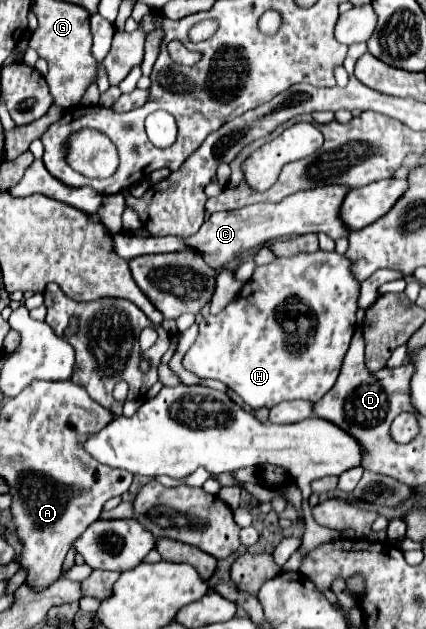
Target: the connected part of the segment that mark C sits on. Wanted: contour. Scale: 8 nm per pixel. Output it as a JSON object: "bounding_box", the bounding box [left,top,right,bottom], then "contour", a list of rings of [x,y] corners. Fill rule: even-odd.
{"bounding_box":[113,186,347,270],"contour":[[[321,186],[315,190],[305,190],[299,194],[291,194],[283,198],[277,204],[253,204],[241,210],[233,212],[215,212],[209,216],[209,220],[203,222],[201,230],[193,238],[141,238],[133,232],[123,232],[113,236],[115,252],[131,260],[141,254],[158,254],[172,252],[195,252],[201,254],[201,258],[215,270],[223,268],[225,264],[233,262],[241,252],[259,248],[267,244],[269,240],[283,238],[283,236],[301,236],[307,232],[325,232],[329,238],[337,240],[341,236],[347,236],[347,228],[343,228],[343,222],[339,220],[339,206],[343,202],[343,194],[347,194],[345,186]]]}

